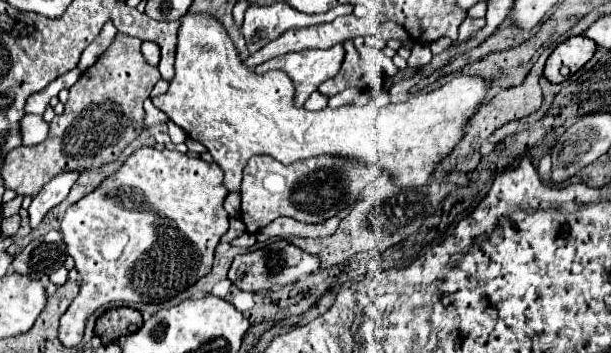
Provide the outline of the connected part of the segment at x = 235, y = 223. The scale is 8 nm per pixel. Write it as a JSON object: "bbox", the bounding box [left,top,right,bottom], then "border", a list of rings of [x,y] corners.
{"bbox":[222,219,246,243],"border":[[[230,219],[230,229],[222,235],[222,243],[230,243],[232,239],[236,239],[236,237],[240,237],[240,235],[244,235],[246,233],[246,227],[244,227],[244,223],[240,221],[240,219]]]}

